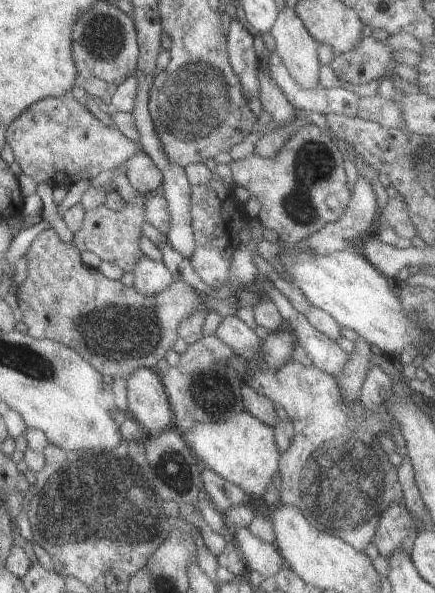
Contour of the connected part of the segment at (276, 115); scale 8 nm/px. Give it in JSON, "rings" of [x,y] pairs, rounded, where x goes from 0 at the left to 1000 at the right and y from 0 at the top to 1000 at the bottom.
{"rings":[[[595,103],[595,120],[591,120],[591,133],[595,133],[595,170],[605,177],[605,184],[623,194],[623,201],[641,211],[674,204],[674,177],[655,167],[655,160],[646,157],[641,143],[618,130],[618,110],[614,103]]]}

